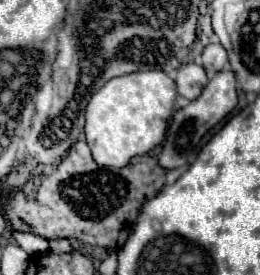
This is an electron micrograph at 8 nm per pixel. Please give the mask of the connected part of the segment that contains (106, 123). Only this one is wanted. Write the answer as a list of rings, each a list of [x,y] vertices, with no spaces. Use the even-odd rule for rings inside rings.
[[[162,70],[134,72],[106,82],[88,102],[86,108],[86,142],[100,166],[122,168],[132,156],[148,154],[164,140],[168,122],[174,112],[176,84]]]

